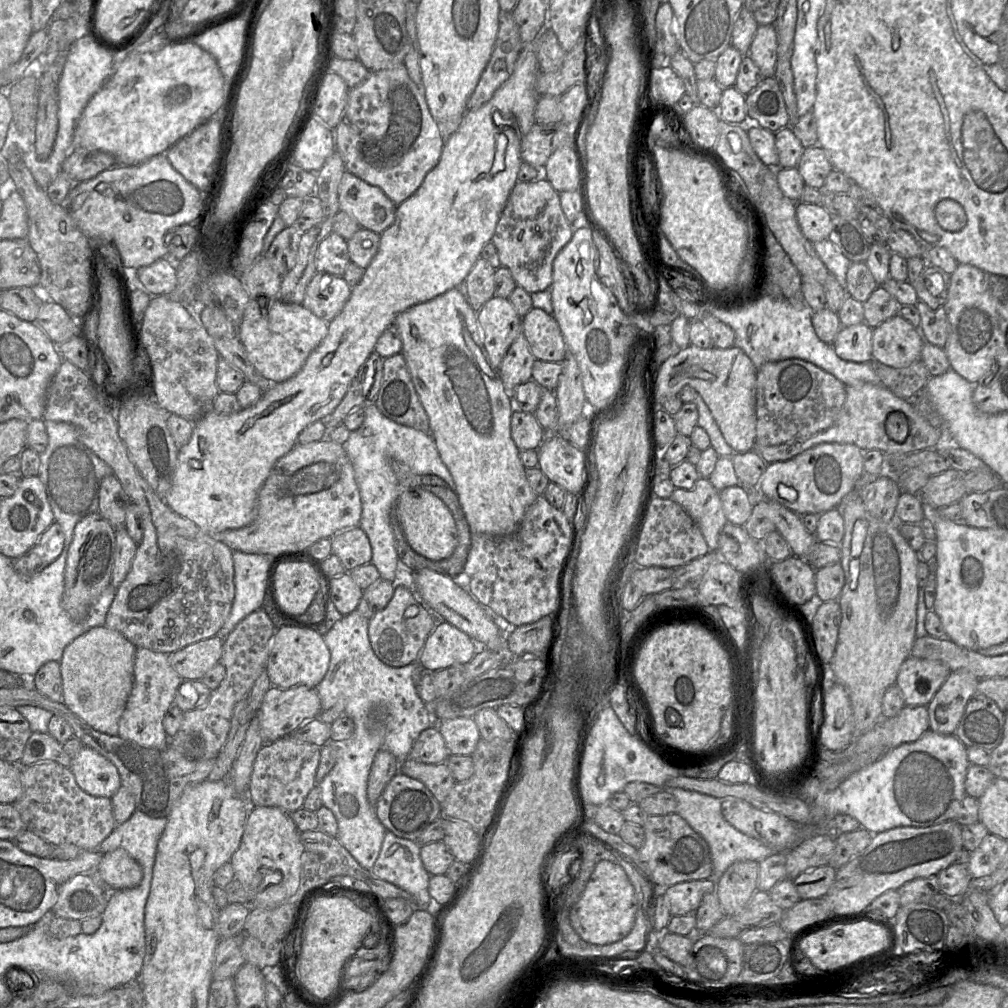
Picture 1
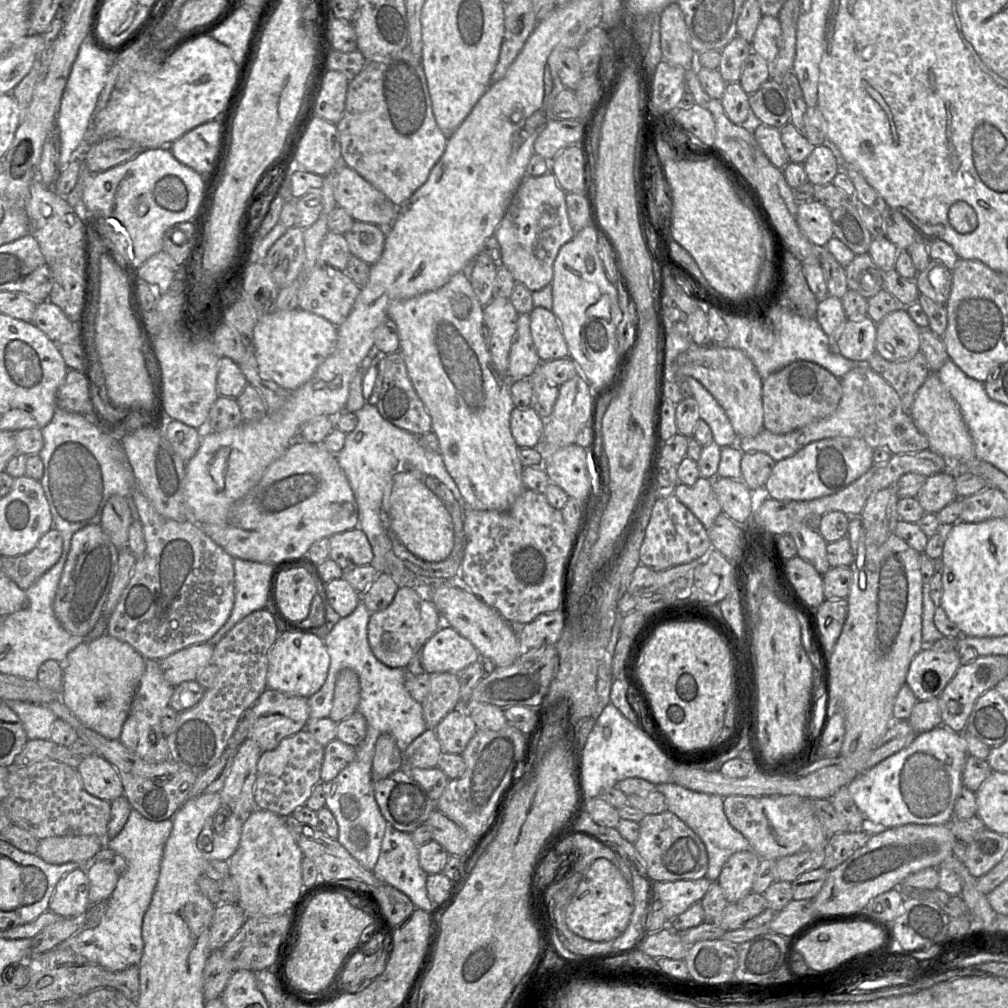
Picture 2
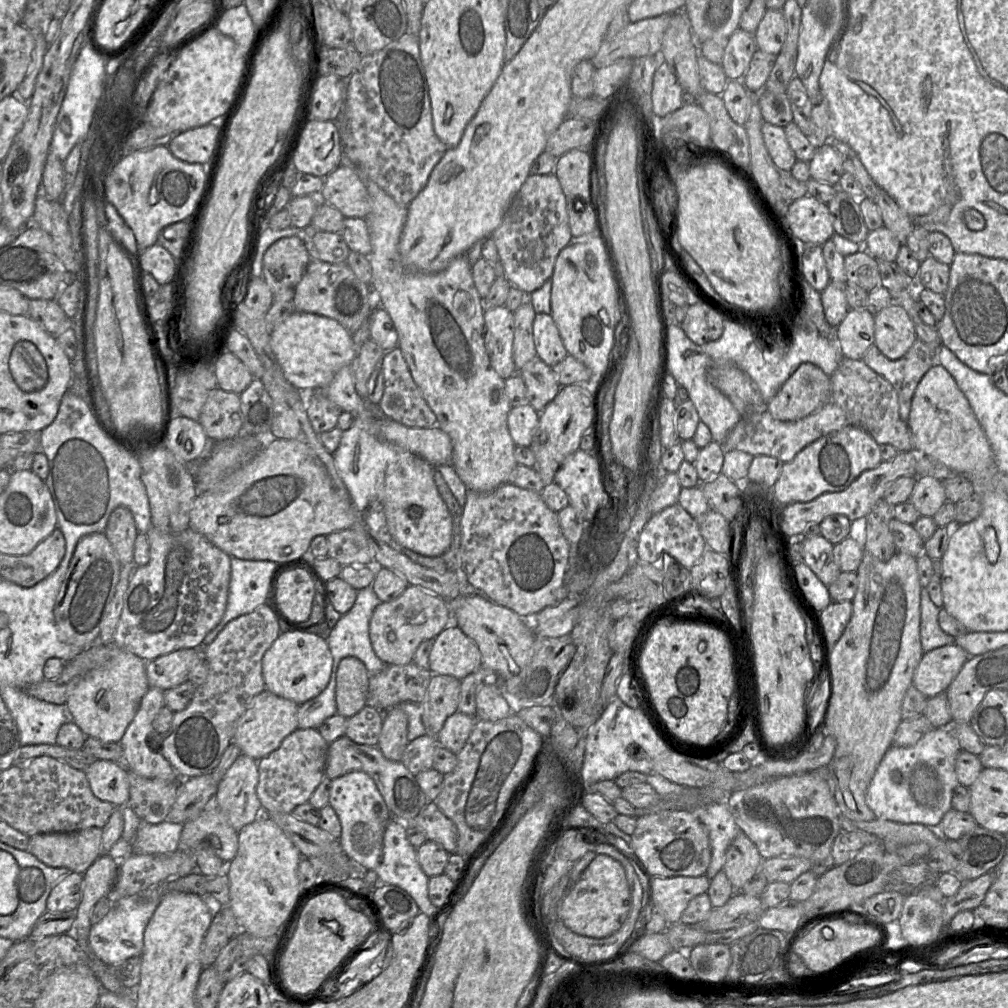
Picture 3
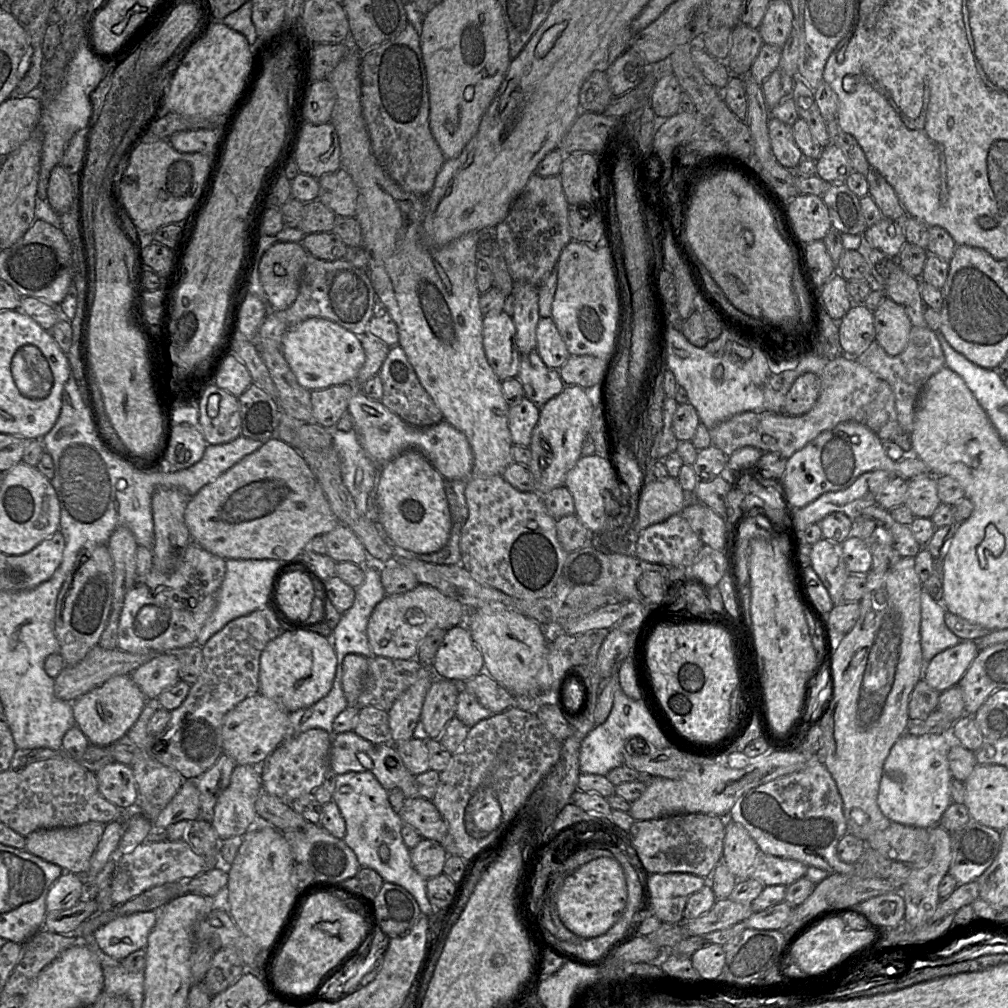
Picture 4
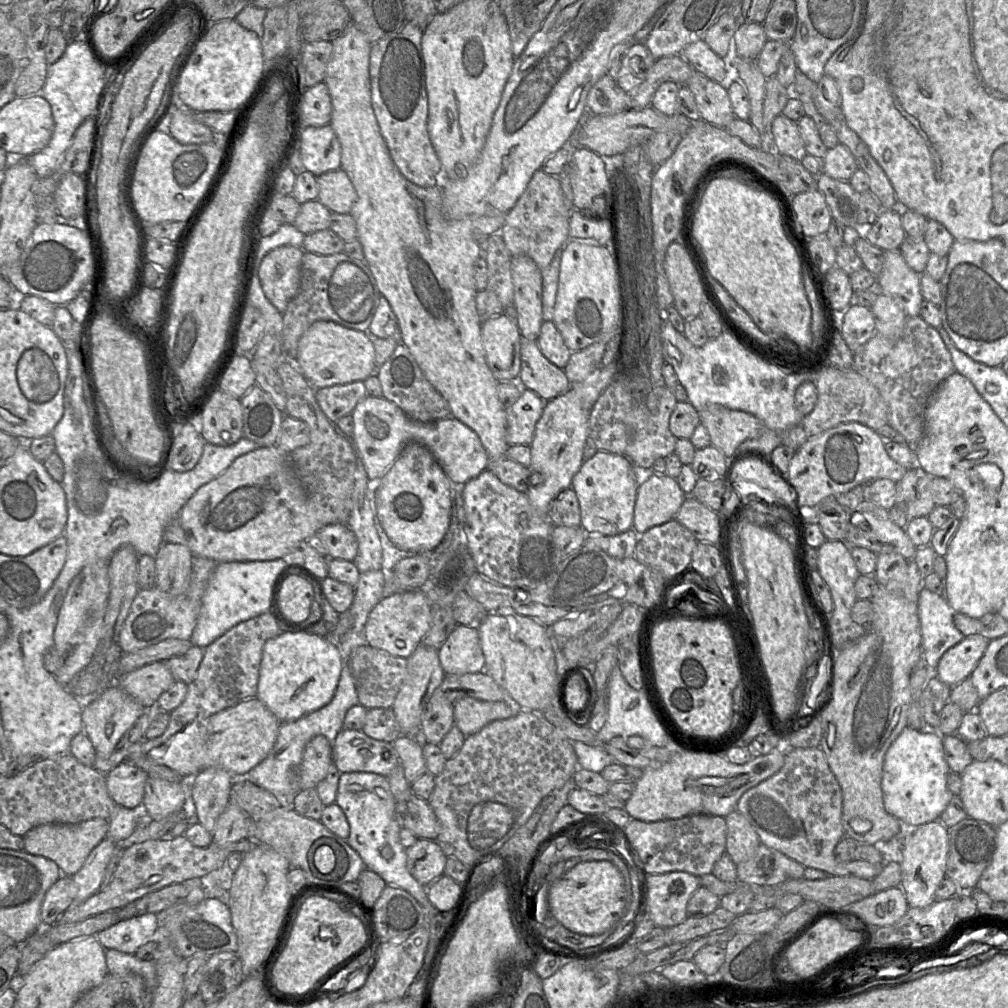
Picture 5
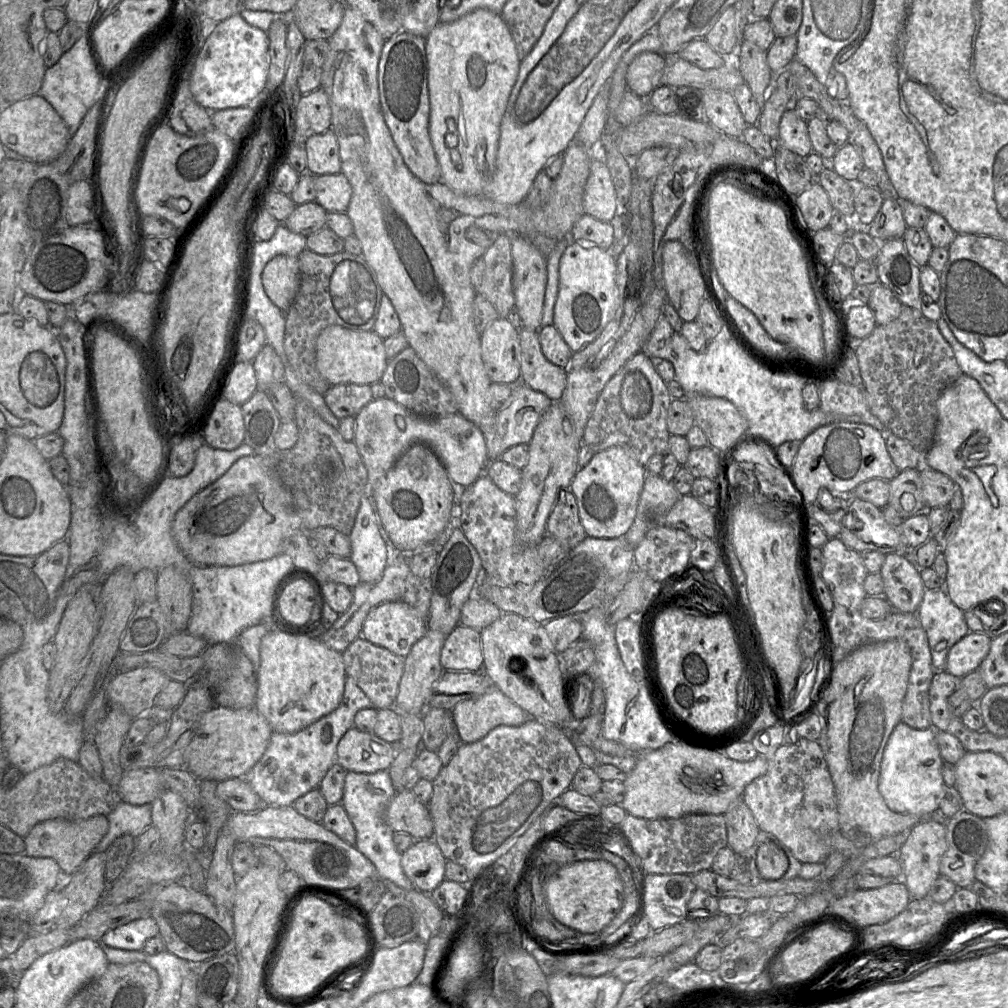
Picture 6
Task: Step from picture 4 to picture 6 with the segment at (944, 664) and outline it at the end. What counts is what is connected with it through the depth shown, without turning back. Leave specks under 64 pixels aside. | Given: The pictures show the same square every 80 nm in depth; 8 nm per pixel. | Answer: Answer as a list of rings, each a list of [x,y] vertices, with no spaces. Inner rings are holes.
[[[969,632],[949,650],[944,671],[961,679],[977,670],[989,652],[991,641],[988,635]]]

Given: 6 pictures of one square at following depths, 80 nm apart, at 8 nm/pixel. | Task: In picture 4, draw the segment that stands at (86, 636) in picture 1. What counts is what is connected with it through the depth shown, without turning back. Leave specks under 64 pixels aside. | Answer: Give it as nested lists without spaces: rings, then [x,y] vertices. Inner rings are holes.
[[[117,675],[72,702],[75,725],[91,745],[108,747],[120,740],[139,717],[146,697],[130,675]]]

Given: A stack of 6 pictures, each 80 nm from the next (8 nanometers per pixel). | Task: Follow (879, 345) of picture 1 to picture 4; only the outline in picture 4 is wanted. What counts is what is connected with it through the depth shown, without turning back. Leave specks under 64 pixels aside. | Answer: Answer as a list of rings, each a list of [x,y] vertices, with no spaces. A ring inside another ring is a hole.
[[[886,296],[873,312],[873,316],[875,340],[890,356],[902,353],[912,328],[904,308]]]

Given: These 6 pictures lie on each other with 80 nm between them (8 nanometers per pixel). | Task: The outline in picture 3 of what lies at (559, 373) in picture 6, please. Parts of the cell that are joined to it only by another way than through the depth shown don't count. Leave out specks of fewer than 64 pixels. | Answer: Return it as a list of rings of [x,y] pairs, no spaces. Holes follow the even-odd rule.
[[[538,356],[527,362],[517,372],[526,385],[529,403],[539,413],[555,398],[562,387],[552,367]]]

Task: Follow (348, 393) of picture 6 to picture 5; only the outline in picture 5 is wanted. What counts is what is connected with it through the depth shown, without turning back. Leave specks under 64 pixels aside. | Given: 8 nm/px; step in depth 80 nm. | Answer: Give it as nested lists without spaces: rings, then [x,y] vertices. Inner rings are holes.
[[[363,381],[315,389],[317,403],[334,424],[342,417],[350,415],[358,402],[366,396],[367,391]]]

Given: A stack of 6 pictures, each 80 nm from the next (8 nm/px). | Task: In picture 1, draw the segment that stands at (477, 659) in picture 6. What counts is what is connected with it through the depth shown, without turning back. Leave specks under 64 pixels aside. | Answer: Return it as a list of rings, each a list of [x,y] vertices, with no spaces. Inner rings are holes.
[[[444,622],[434,628],[420,652],[419,664],[426,672],[468,664],[478,644],[464,631]]]

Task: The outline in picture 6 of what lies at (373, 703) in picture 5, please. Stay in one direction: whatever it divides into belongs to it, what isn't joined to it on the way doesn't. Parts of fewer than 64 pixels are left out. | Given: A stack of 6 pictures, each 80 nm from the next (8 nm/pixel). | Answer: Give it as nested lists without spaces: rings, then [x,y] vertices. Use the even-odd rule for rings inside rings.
[[[364,637],[355,639],[341,653],[345,665],[346,676],[354,679],[358,687],[367,695],[376,709],[391,708],[395,704],[399,684],[404,672],[404,659],[367,641]]]

